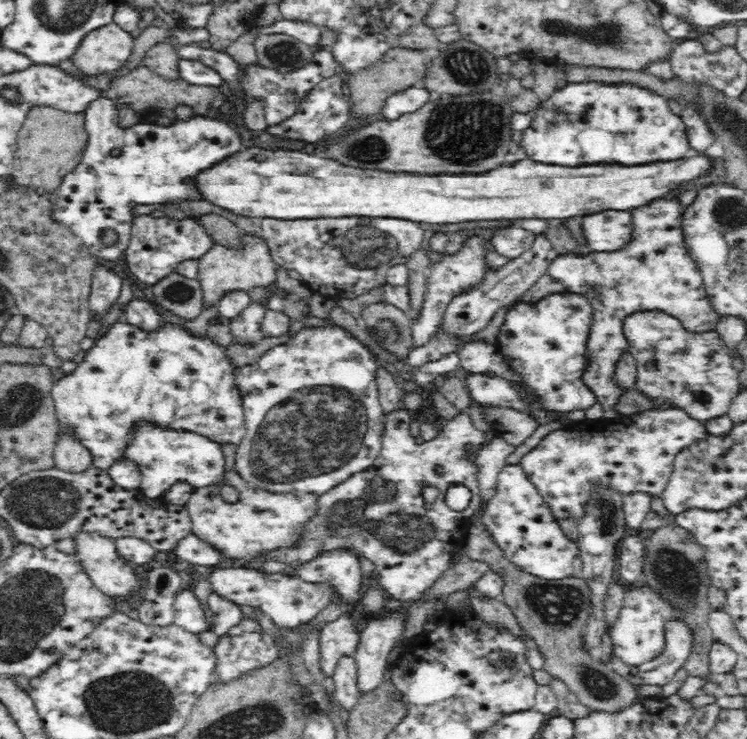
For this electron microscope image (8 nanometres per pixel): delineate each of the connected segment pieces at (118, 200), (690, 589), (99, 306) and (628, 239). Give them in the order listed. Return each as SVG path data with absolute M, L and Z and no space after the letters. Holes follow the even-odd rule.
M102 96L87 106L84 111L85 129L90 134L90 142L78 166L66 174L57 188L58 200L53 204L54 217L82 240L90 254L108 262L120 262L125 250L130 246L135 218L130 202L136 206L160 206L168 200L197 198L185 179L194 176L198 170L214 166L214 162L220 162L222 158L228 158L234 152L238 152L241 140L240 134L228 123L220 119L208 119L202 115L179 119L167 126L141 122L129 128L130 130L121 130L117 125L118 111L114 101ZM106 228L112 228L120 234L116 246L104 246L100 242L100 232Z
M670 523L643 536L645 546L642 573L644 586L658 596L663 604L670 605L671 613L684 623L692 636L692 646L686 662L682 665L689 676L704 676L709 670L708 652L716 641L709 627L709 614L714 608L708 601L708 587L712 586L706 553L695 541L693 534L681 526Z
M97 267L93 272L93 292L89 296L91 314L103 315L120 296L123 278L107 267Z
M631 210L602 212L583 217L581 224L588 245L594 251L612 252L626 248L633 241Z

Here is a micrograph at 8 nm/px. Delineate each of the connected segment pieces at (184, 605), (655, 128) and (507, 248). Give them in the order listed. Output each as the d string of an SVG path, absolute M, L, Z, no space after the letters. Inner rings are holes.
M191 588L178 591L174 596L174 623L194 634L211 630L206 612Z
M570 83L558 89L547 100L541 102L541 105L535 110L534 117L528 128L522 130L522 142L520 146L528 154L528 159L534 162L544 162L544 164L556 164L556 166L594 166L594 164L620 164L620 166L642 166L642 164L652 164L652 162L674 162L674 160L684 159L684 154L690 150L690 145L687 144L686 129L681 117L675 115L670 109L666 99L650 93L650 91L638 88L634 85L600 85L598 83ZM545 110L554 111L554 118L551 122L547 122L543 117Z
M519 226L500 228L493 236L493 245L498 254L508 259L518 258L535 243L538 234Z

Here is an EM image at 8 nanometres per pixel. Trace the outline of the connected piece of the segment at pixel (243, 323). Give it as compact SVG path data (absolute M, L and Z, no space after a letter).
M251 301L244 310L228 324L232 334L247 344L256 344L263 337L261 325L269 311L267 302Z

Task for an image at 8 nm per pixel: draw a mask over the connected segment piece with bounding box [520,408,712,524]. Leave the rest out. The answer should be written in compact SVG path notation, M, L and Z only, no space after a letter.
M678 408L646 410L628 416L627 420L610 427L606 426L607 419L569 423L544 436L535 448L521 458L523 472L540 493L542 502L550 509L556 523L566 519L580 522L586 516L590 499L598 491L608 490L622 496L640 493L650 498L658 497L672 476L676 455L687 446L712 436L705 423Z

